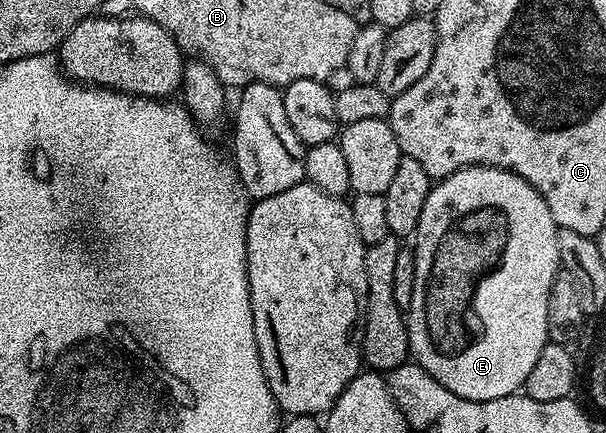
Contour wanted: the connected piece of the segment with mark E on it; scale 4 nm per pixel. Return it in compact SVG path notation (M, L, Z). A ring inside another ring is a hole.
M463 166L458 172L439 179L433 185L432 191L426 196L426 204L422 204L422 216L418 220L418 228L414 235L414 253L416 267L414 268L414 296L406 311L408 324L408 349L415 365L421 366L442 388L454 392L454 396L462 396L466 400L485 402L498 400L517 393L524 385L524 376L529 374L542 356L542 348L548 343L546 328L546 300L550 292L550 284L556 279L561 269L558 256L558 227L554 216L550 216L550 208L546 208L546 200L538 196L538 192L522 176L509 170L493 166Z

